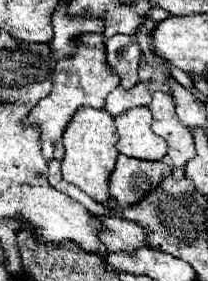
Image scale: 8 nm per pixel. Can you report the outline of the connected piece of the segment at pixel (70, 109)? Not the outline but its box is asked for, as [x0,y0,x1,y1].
[28,34,120,216]

